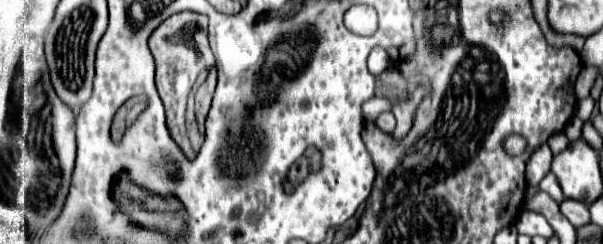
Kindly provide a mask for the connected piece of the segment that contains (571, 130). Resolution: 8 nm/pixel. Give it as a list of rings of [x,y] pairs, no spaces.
[[[575,115],[575,117],[565,125],[563,133],[567,135],[567,139],[569,139],[569,141],[573,141],[573,139],[579,139],[579,137],[581,137],[581,127],[583,127],[583,121]]]

